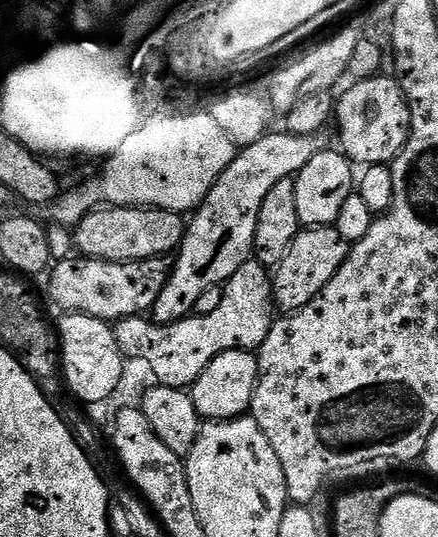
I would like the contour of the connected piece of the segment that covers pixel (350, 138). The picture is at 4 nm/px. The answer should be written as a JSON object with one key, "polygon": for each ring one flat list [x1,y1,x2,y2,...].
{"polygon":[[386,76,351,84,351,89,336,101,336,125,338,121,338,137,342,140,340,149,358,167,390,165,410,138,410,102,401,81]]}

